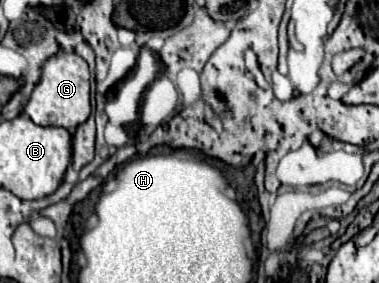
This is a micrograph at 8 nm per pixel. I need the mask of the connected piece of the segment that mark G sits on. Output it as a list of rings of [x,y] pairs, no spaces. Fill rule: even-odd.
[[[60,52],[54,58],[46,60],[42,80],[32,90],[32,96],[24,108],[30,120],[38,126],[62,126],[76,128],[86,122],[90,116],[90,70],[88,62],[76,52]]]

